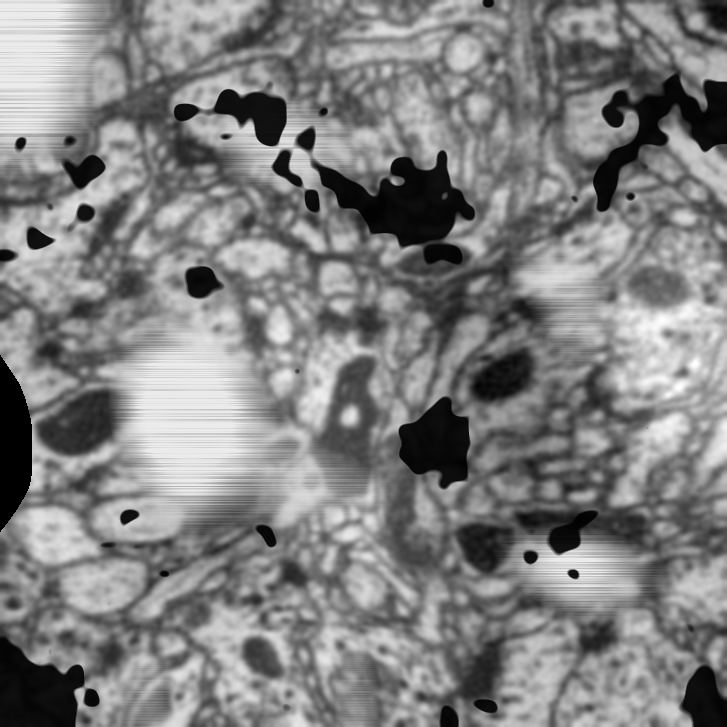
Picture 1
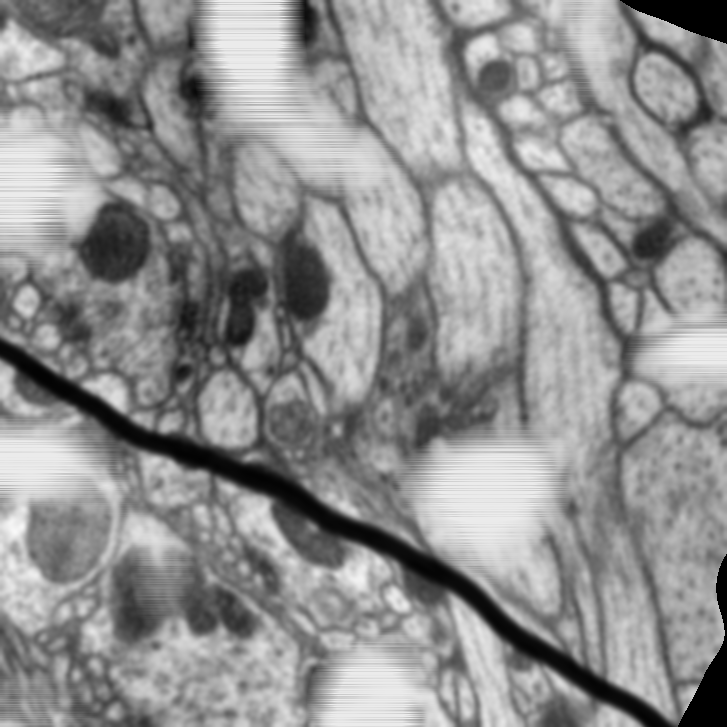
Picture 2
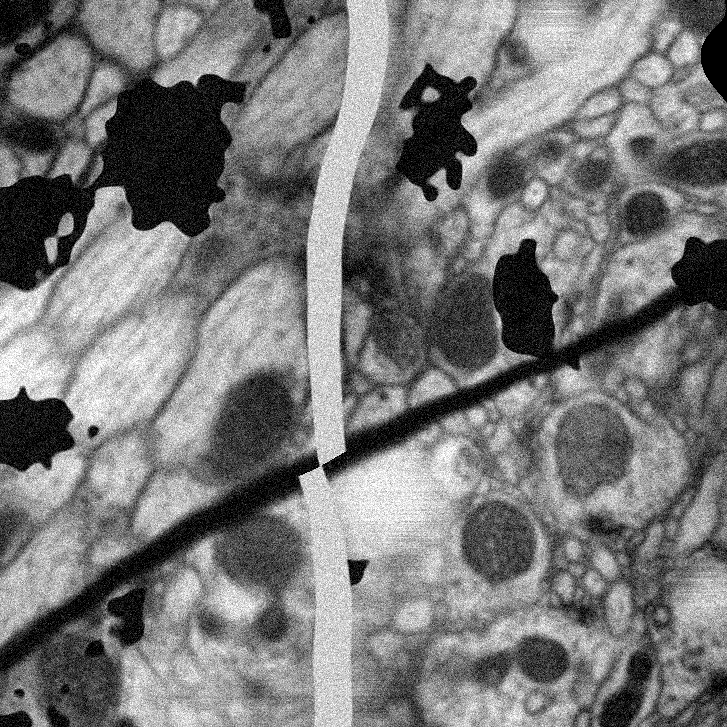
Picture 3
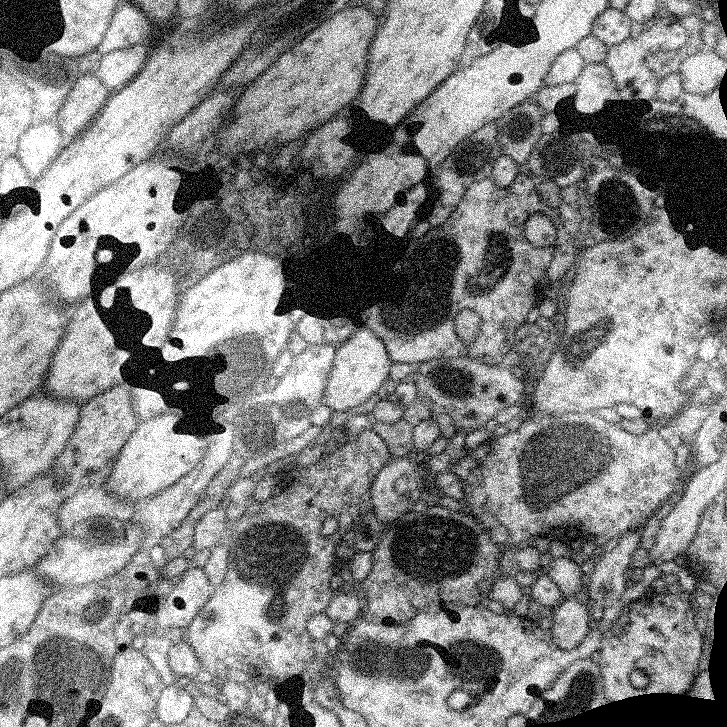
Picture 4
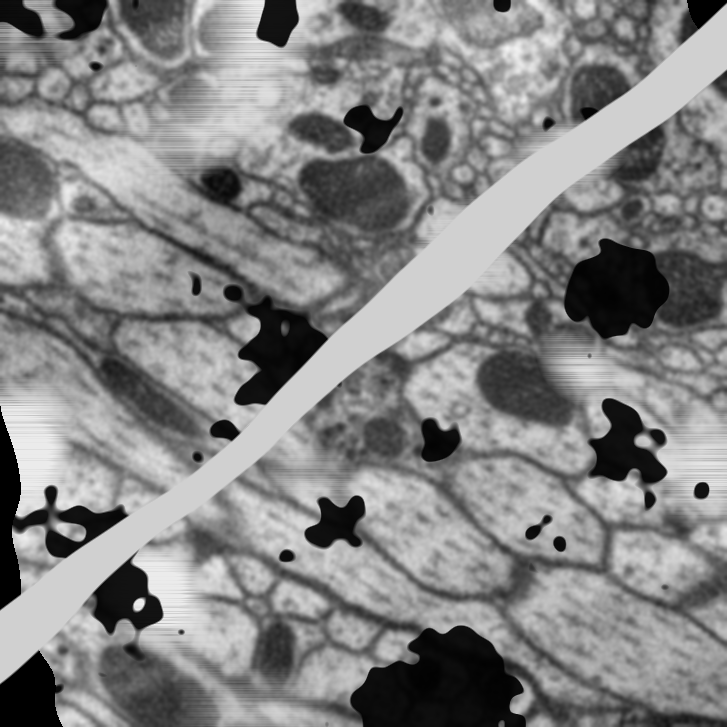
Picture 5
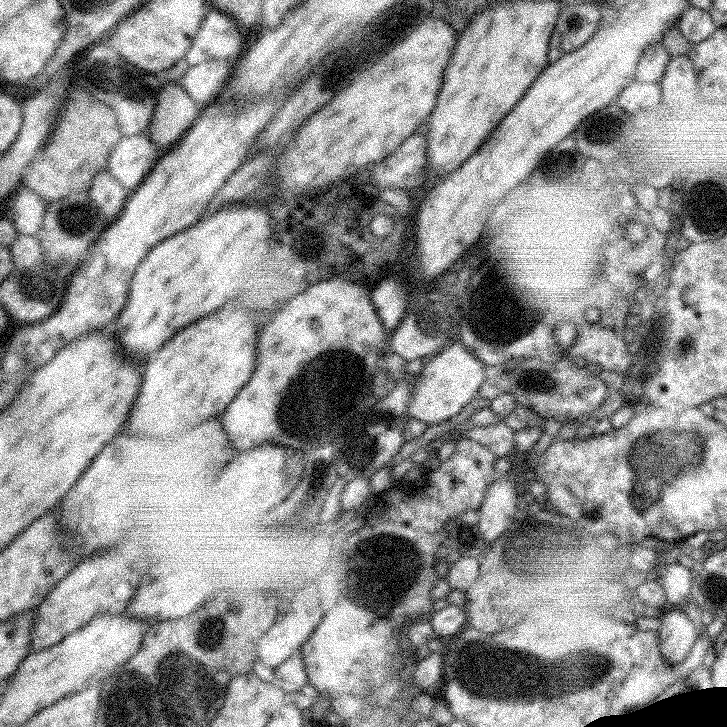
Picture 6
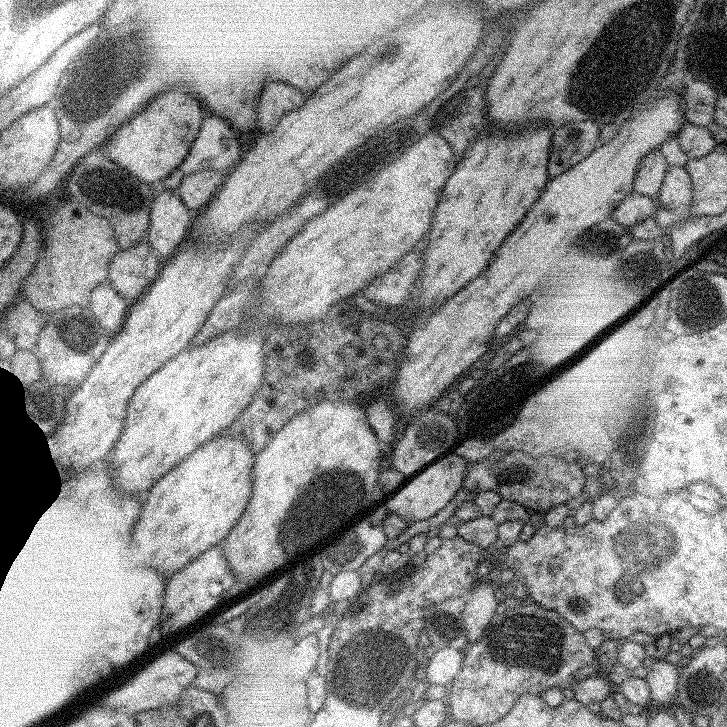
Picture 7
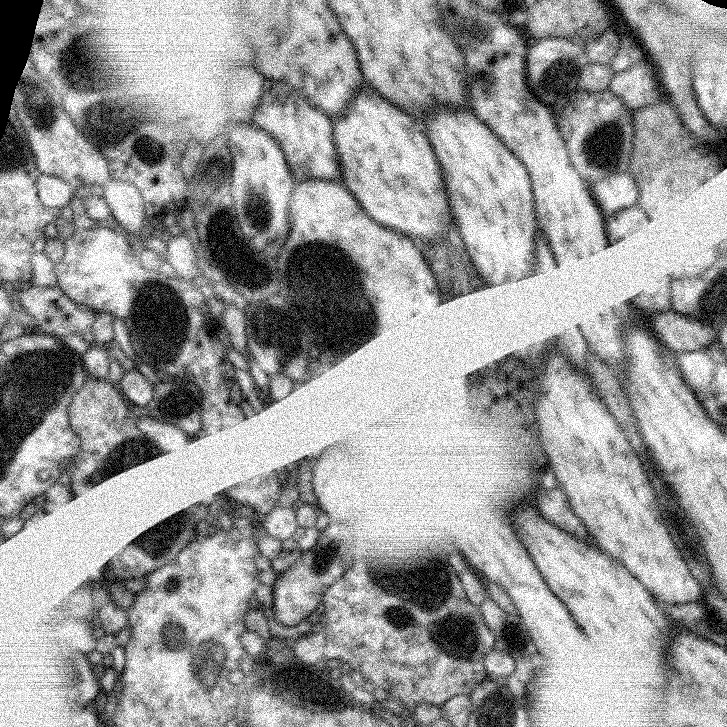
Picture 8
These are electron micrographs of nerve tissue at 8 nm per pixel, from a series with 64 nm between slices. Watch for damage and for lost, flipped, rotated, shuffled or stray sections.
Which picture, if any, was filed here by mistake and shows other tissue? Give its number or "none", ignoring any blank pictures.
1

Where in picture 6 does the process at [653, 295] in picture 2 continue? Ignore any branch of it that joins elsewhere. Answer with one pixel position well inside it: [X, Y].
[219, 39]

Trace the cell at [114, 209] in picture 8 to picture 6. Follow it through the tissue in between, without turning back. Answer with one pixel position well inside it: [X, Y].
[280, 643]

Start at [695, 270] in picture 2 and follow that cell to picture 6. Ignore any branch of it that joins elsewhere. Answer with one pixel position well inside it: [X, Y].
[155, 39]

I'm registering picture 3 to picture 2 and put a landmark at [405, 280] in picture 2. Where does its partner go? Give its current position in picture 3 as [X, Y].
[182, 298]

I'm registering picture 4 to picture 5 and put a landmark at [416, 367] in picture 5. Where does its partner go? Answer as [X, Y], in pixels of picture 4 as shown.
[275, 278]

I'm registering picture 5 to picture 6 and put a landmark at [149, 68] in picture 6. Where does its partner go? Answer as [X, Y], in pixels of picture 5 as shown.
[254, 634]

